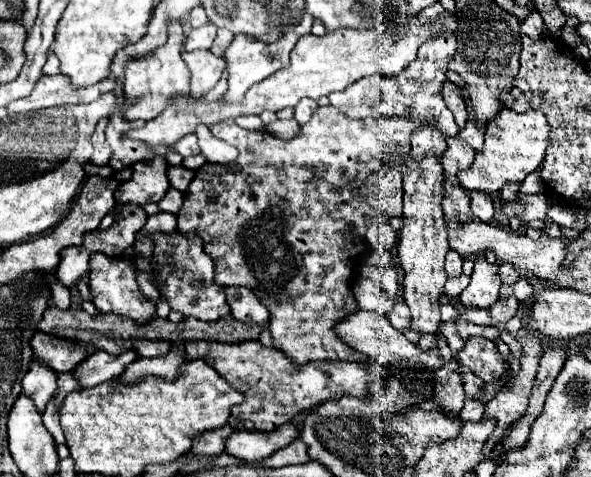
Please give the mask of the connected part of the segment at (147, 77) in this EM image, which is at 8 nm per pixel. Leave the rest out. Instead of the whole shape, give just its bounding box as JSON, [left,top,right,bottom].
[123,20,189,121]

